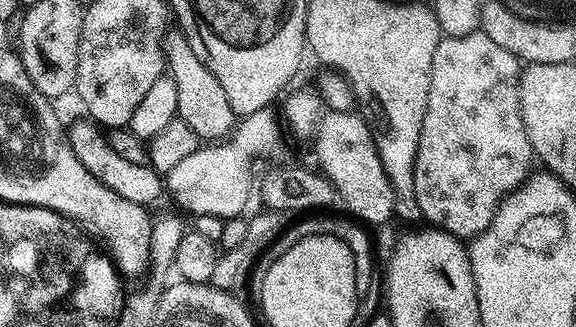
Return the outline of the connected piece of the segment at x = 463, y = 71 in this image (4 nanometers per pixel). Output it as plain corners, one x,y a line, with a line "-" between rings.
481,29
461,37
440,38
433,53
427,112
431,119
443,119
443,139
459,139
459,131
463,131
463,163
451,159
451,167
443,171
443,179
435,179
435,187
431,187
431,207
427,207
427,211
431,211
427,223
448,231
460,241
470,240
486,229
504,196
520,186
532,170
533,152
519,109
520,74
520,60
515,59
513,53
505,53
501,45
489,41

